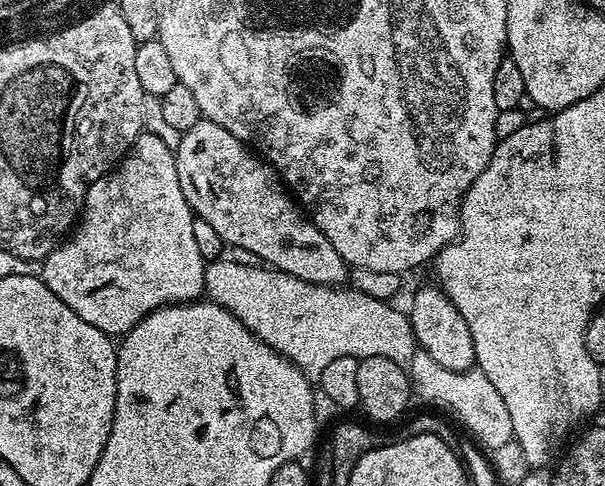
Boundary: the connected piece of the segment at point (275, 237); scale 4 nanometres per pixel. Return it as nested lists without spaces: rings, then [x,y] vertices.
[[[201,119],[182,133],[180,146],[173,150],[177,163],[177,179],[181,183],[181,195],[189,203],[196,217],[205,219],[217,235],[221,235],[224,246],[245,247],[253,251],[264,266],[291,273],[309,283],[339,287],[347,277],[349,266],[337,255],[337,250],[318,227],[312,223],[310,216],[293,200],[292,194],[285,188],[274,169],[256,155],[248,146],[239,141],[232,133],[225,131],[212,121]]]

